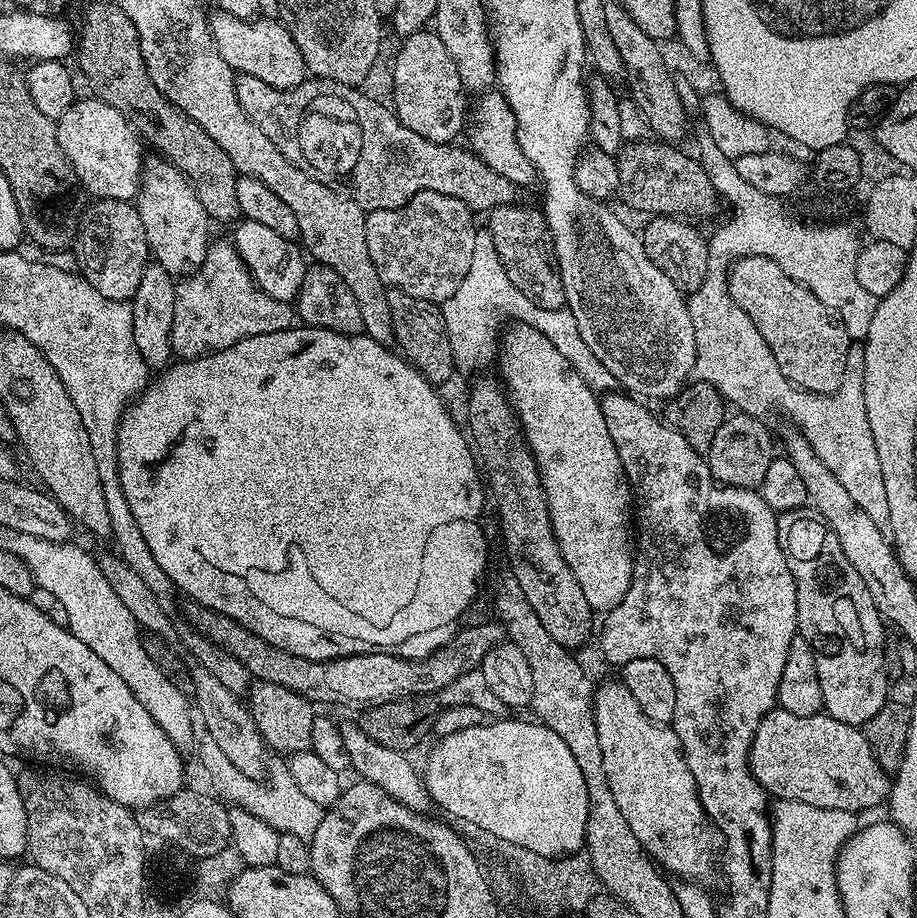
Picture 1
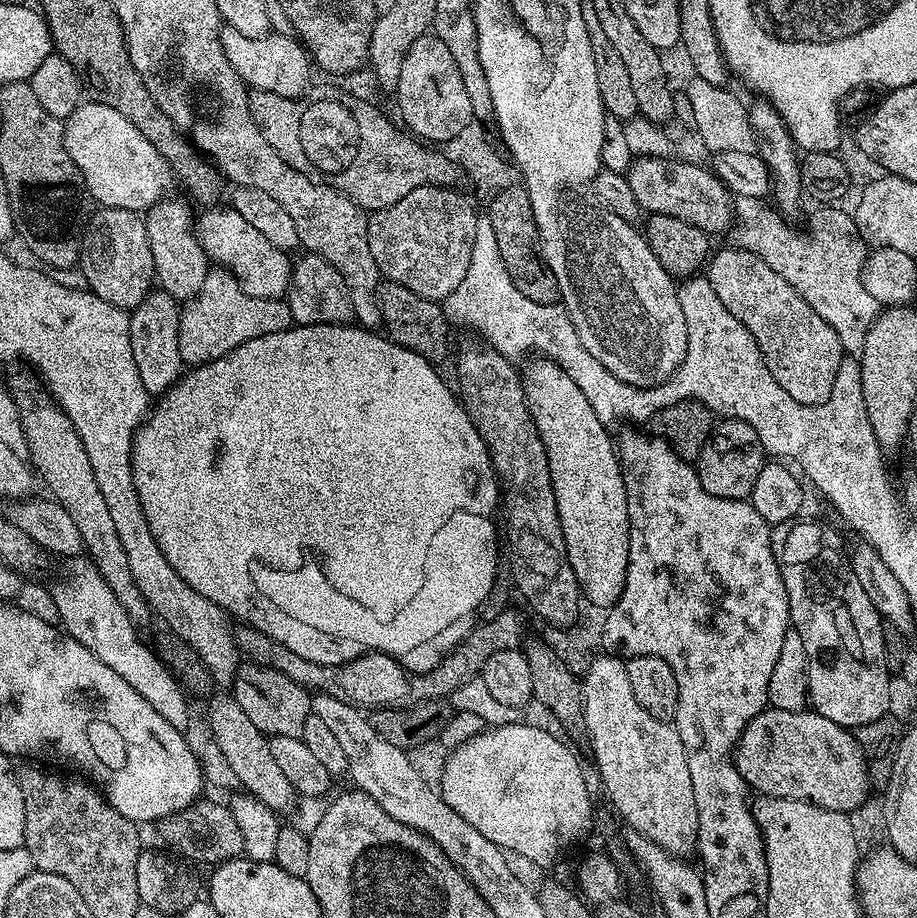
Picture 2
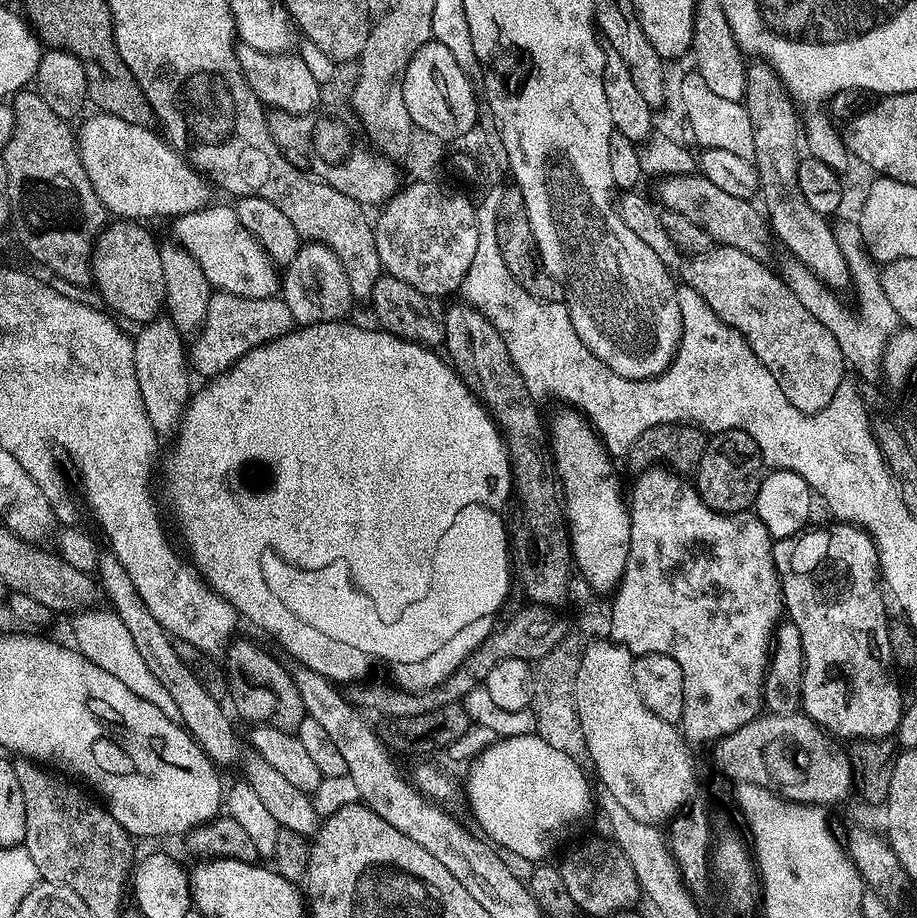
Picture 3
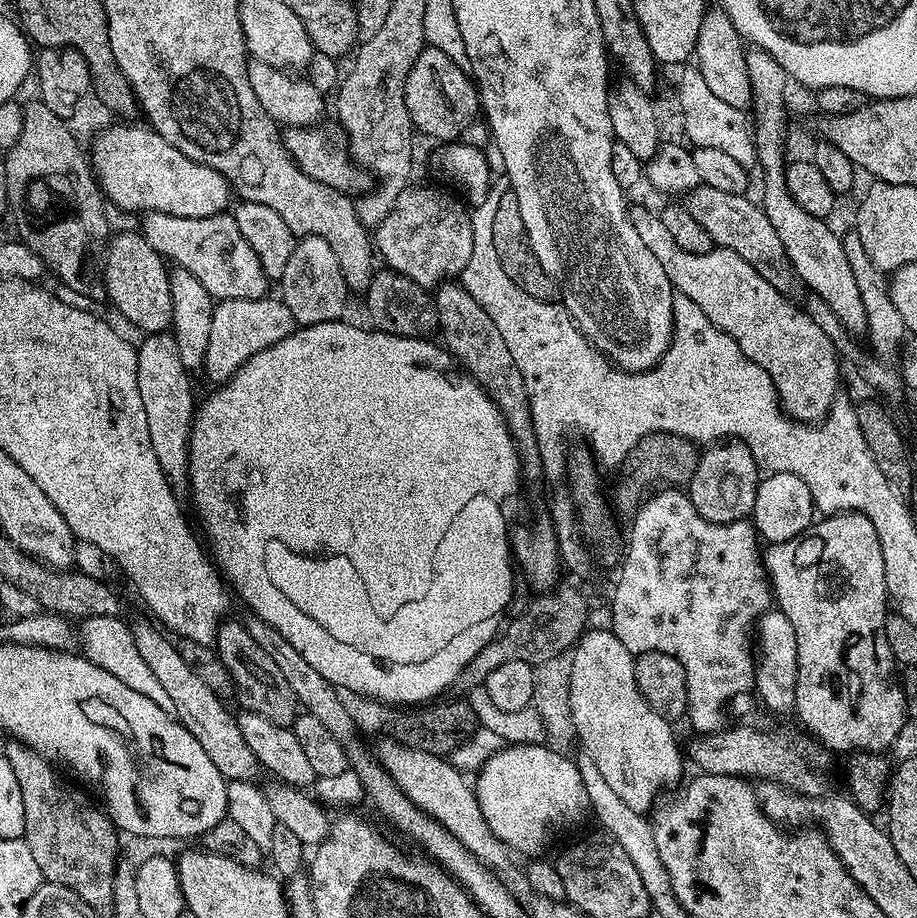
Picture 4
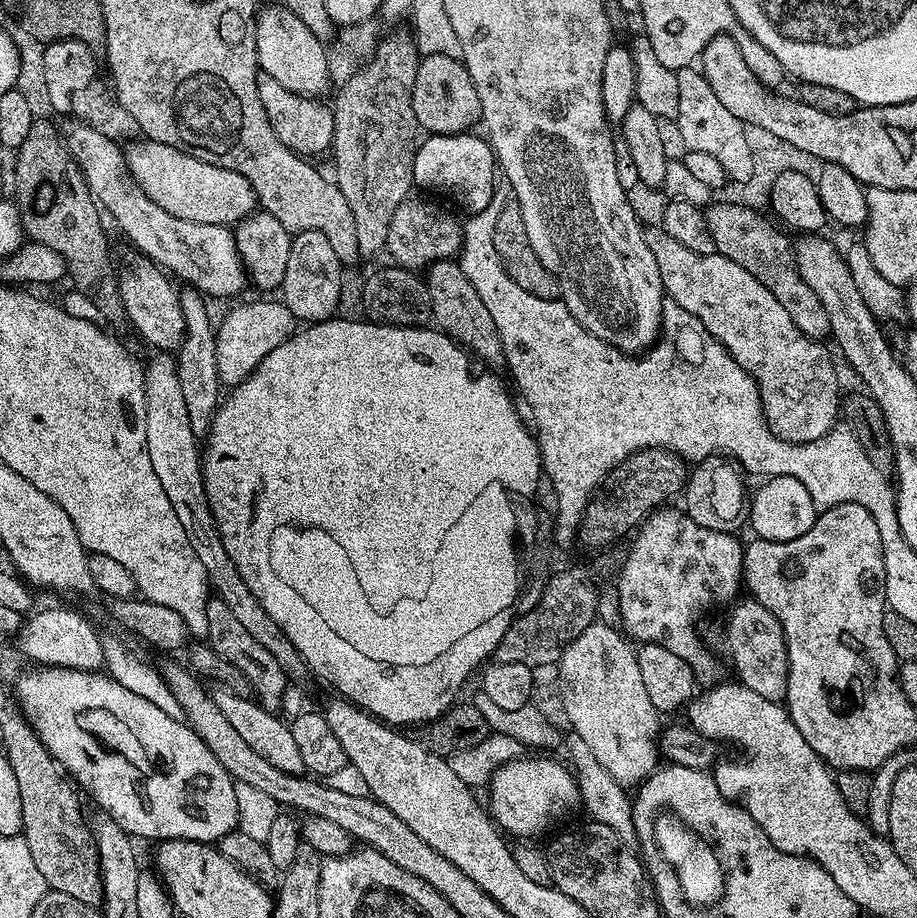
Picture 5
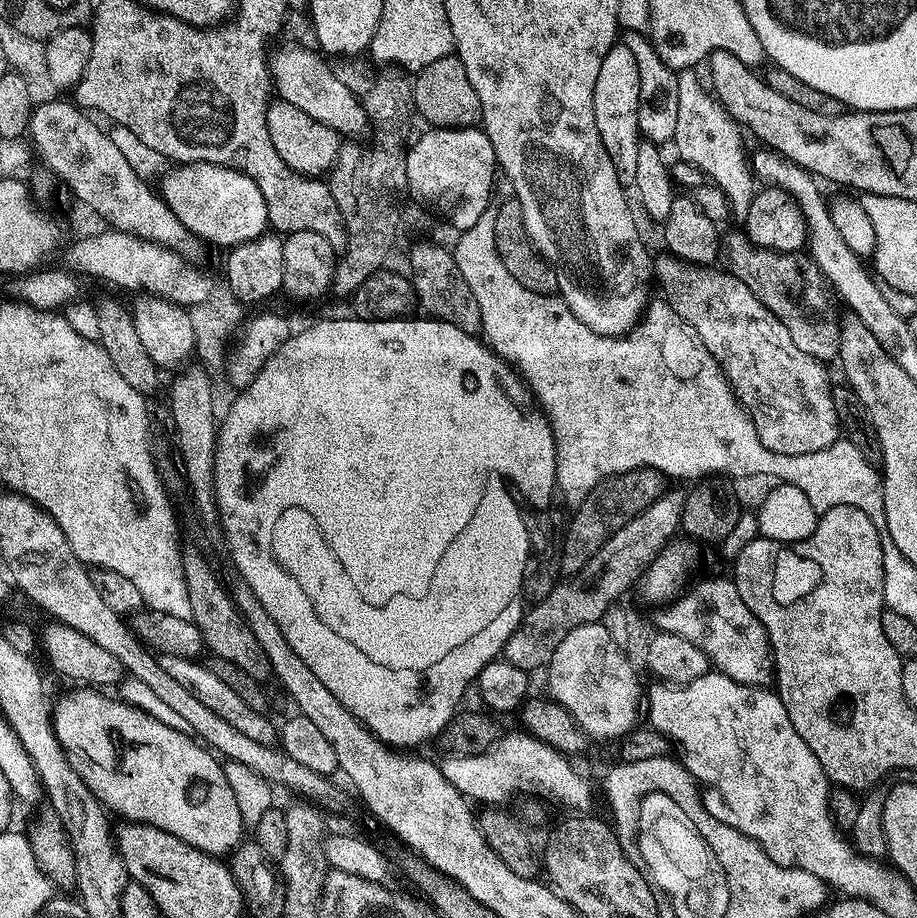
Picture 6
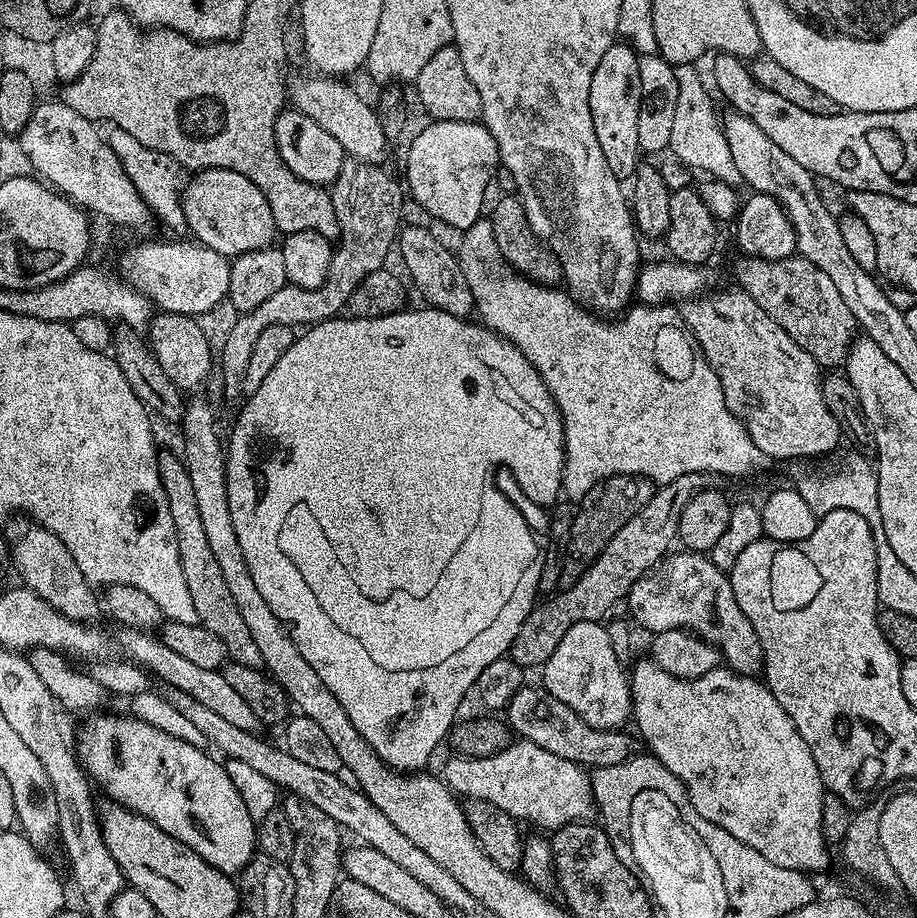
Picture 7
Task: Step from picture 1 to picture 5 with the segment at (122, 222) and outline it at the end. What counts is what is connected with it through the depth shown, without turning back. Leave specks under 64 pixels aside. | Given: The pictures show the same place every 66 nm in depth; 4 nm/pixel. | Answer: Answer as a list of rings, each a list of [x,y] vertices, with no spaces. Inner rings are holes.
[[[147,258],[137,259],[125,272],[119,273],[120,297],[127,323],[156,350],[176,350],[184,340],[184,319],[180,292],[169,273]],[[169,280],[169,281],[168,281]],[[172,284],[173,285],[172,285]]]

